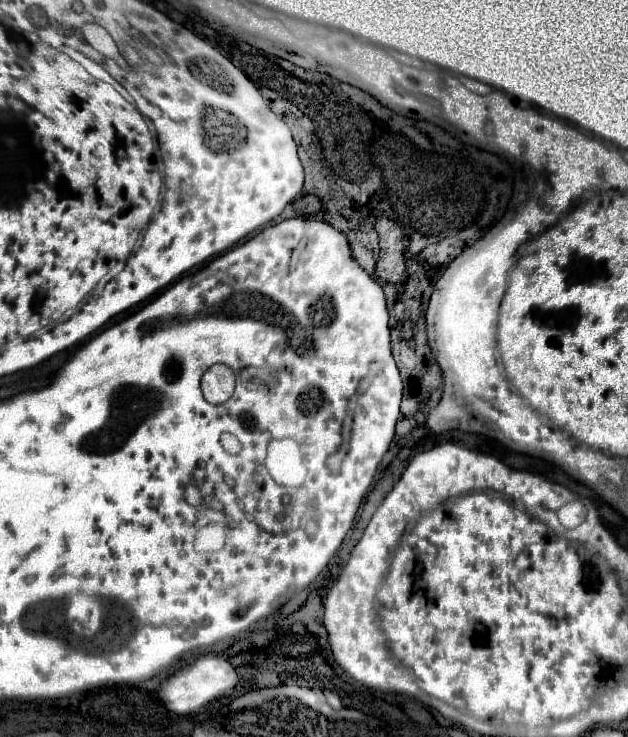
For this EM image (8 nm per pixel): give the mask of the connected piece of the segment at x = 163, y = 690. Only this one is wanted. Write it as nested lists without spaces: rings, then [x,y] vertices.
[[[210,655],[210,657],[196,659],[190,667],[174,673],[168,681],[164,681],[160,687],[160,699],[164,701],[164,705],[170,711],[174,711],[178,715],[190,715],[190,713],[196,713],[198,709],[202,709],[204,705],[208,705],[210,701],[224,697],[236,685],[238,685],[236,669],[228,661]]]

